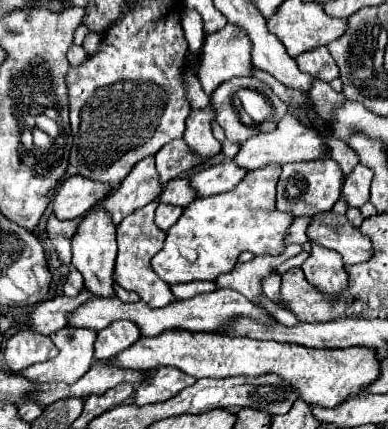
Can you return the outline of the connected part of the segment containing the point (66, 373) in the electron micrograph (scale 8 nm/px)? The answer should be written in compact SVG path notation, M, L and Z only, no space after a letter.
M63 328L51 334L59 354L43 364L21 370L31 382L77 382L93 364L93 342L97 332L89 328Z

